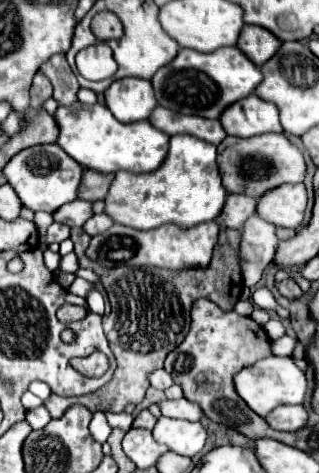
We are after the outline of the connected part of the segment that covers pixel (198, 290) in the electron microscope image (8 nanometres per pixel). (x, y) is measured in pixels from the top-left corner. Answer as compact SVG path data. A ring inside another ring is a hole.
M74 227L70 231L70 239L74 241L74 253L78 255L80 267L92 269L100 275L104 289L108 291L108 299L112 305L112 313L104 317L104 333L110 343L110 349L116 357L116 371L112 379L98 391L82 395L78 399L62 397L51 393L44 406L52 419L62 417L64 411L76 403L84 405L90 411L122 411L126 403L140 403L144 399L146 389L150 387L148 375L162 367L166 355L174 351L188 333L190 307L196 299L206 297L214 301L224 311L234 309L242 291L242 265L240 265L240 231L220 231L218 247L214 249L214 257L210 267L206 269L188 269L176 271L170 277L170 271L162 271L156 267L114 267L106 269L100 263L86 257L86 249L90 245L90 235L84 229Z

